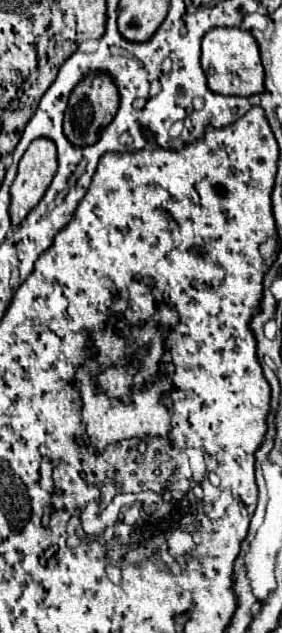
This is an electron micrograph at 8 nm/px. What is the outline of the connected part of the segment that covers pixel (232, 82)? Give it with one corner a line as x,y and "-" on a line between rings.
216,27
202,41
202,69
208,75
208,87
220,95
254,95
264,91
264,67
254,35
240,27

